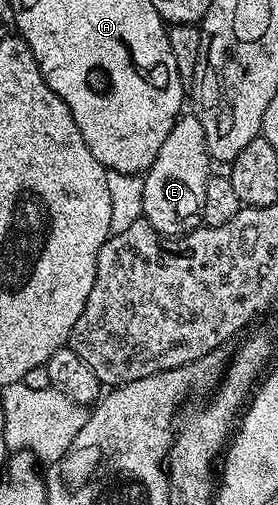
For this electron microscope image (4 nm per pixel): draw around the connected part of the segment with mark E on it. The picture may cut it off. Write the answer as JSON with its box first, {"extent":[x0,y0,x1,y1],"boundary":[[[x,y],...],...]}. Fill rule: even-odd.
{"extent":[143,113,211,236],"boundary":[[[182,113],[173,123],[163,148],[159,148],[159,156],[155,156],[155,164],[151,164],[151,168],[143,175],[145,179],[143,184],[144,221],[151,223],[160,234],[166,236],[180,236],[186,233],[194,225],[193,217],[196,219],[200,215],[205,203],[207,180],[211,177],[209,166],[211,167],[211,159],[203,136],[203,124],[197,118],[196,113]]]}

